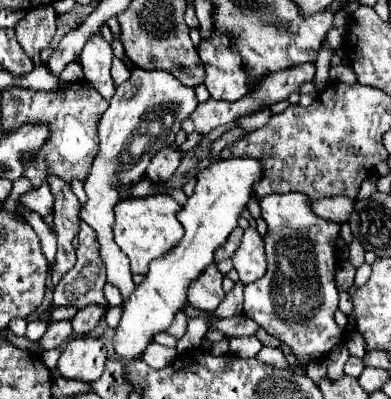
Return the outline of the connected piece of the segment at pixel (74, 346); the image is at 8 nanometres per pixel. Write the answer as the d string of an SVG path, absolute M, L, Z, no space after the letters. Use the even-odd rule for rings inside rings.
M73 338L65 344L57 370L63 378L93 382L103 374L107 350L99 338Z

